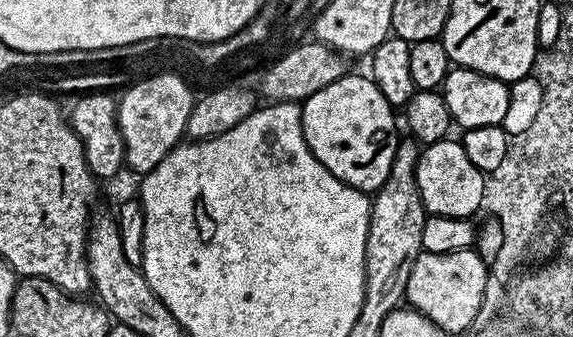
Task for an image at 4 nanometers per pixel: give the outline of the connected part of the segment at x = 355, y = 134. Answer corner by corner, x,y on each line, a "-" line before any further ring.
348,75
337,79
302,102
301,108
309,151
337,179
362,193
374,195
385,179
389,179
389,167
393,167
393,155
401,137
395,134
396,110
370,76

